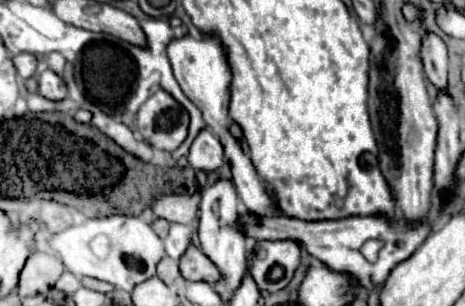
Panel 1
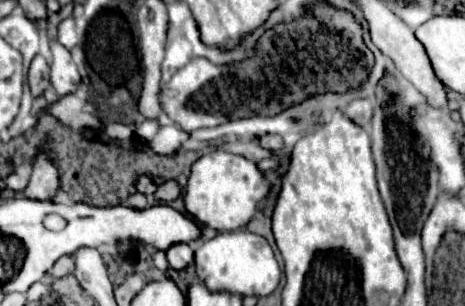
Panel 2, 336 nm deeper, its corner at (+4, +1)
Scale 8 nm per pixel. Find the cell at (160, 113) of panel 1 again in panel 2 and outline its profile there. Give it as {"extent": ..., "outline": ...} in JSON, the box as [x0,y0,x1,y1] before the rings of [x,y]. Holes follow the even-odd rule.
{"extent":[160,2,374,132],"outline":[[[316,2],[304,8],[304,16],[294,22],[282,22],[268,28],[256,44],[256,54],[242,62],[232,64],[212,64],[208,58],[192,58],[184,68],[180,68],[170,82],[162,86],[160,102],[172,122],[180,124],[182,130],[192,132],[196,128],[220,126],[230,120],[252,118],[252,116],[276,116],[290,106],[302,104],[304,100],[324,94],[324,92],[348,92],[366,84],[370,70],[374,68],[374,54],[362,40],[362,28],[354,22],[352,12],[336,10],[330,2]]]}

